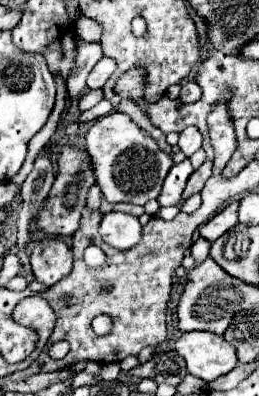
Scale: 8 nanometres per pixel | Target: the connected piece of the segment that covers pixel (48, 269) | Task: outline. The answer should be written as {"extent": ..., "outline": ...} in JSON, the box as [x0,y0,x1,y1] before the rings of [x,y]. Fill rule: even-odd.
{"extent":[31,238,73,286],"outline":[[[49,238],[35,246],[31,252],[31,268],[37,282],[53,286],[71,272],[73,254],[61,238]]]}

